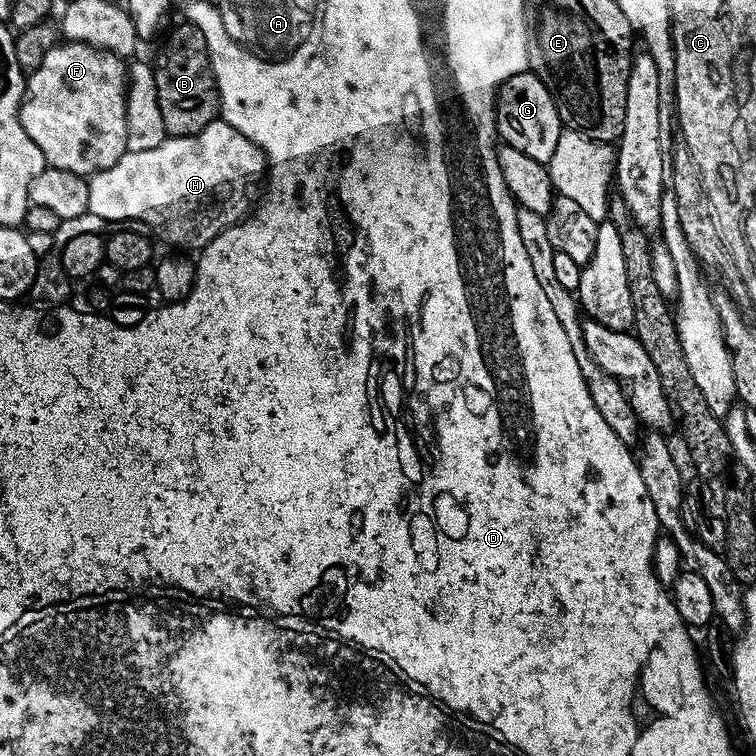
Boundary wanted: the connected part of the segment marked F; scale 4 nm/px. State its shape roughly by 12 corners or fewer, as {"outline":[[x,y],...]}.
{"outline":[[57,43],[27,73],[20,121],[82,177],[128,151],[128,69]]}

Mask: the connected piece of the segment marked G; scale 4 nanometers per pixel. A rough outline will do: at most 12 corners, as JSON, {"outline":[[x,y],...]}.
{"outline":[[530,70],[496,94],[503,143],[548,166],[562,131]]}

